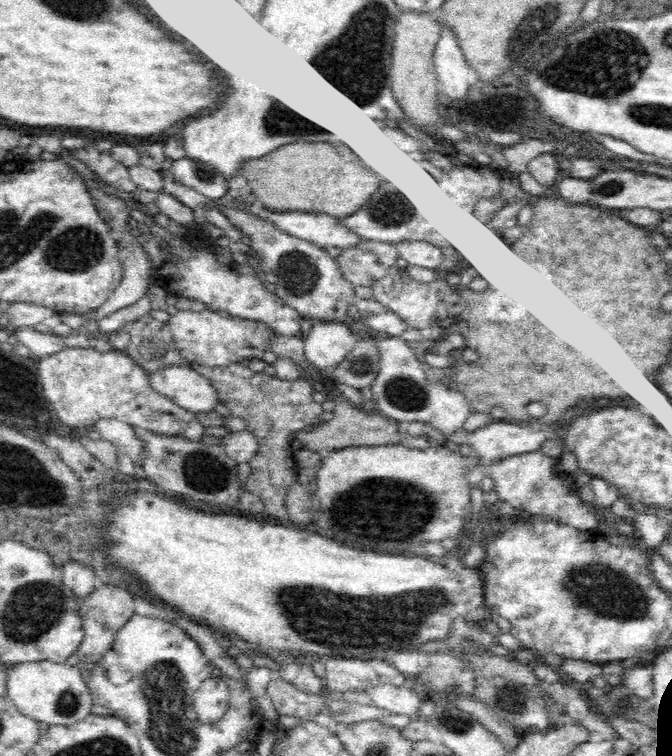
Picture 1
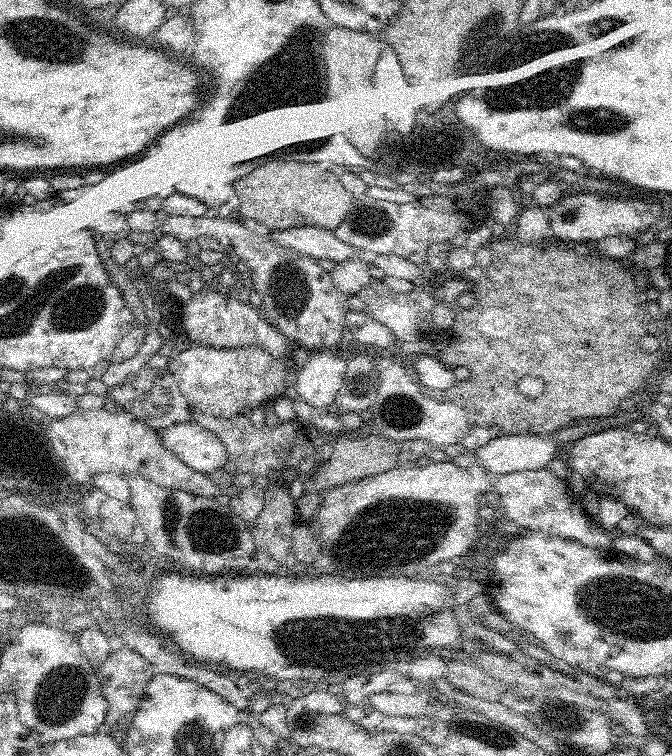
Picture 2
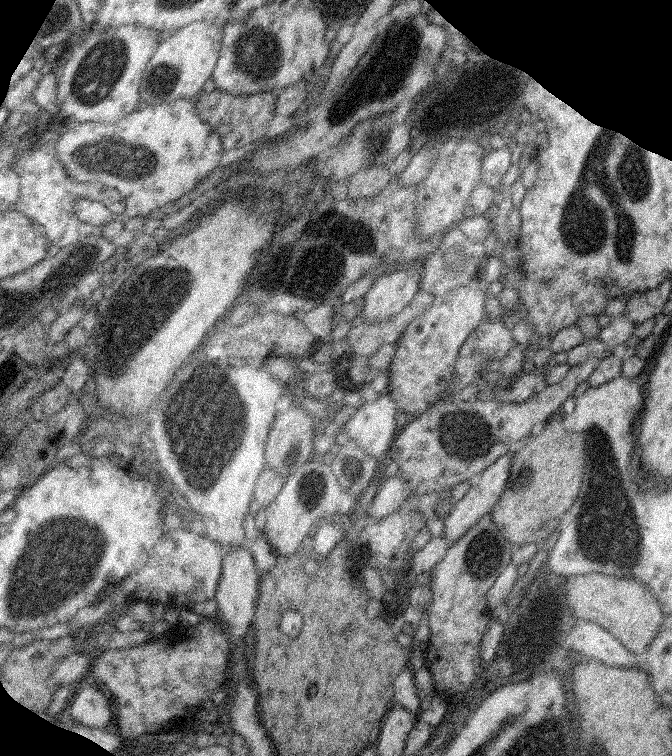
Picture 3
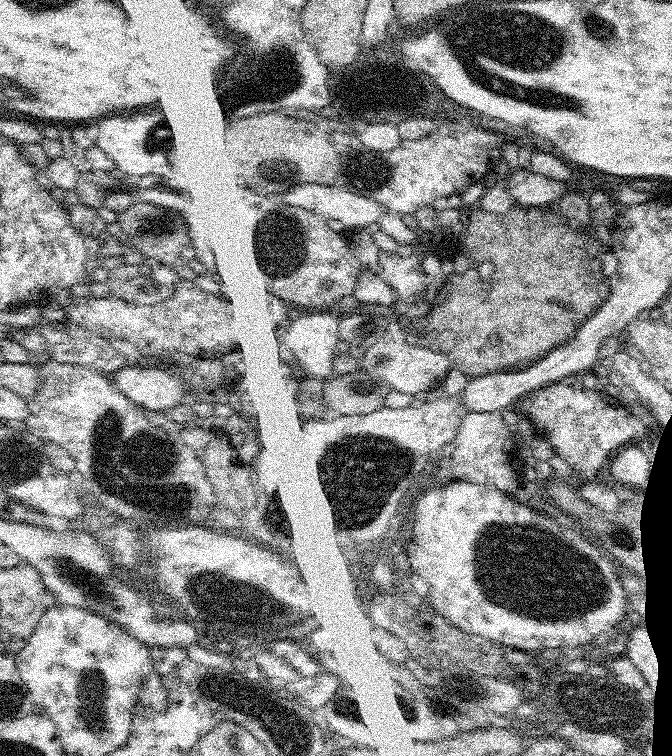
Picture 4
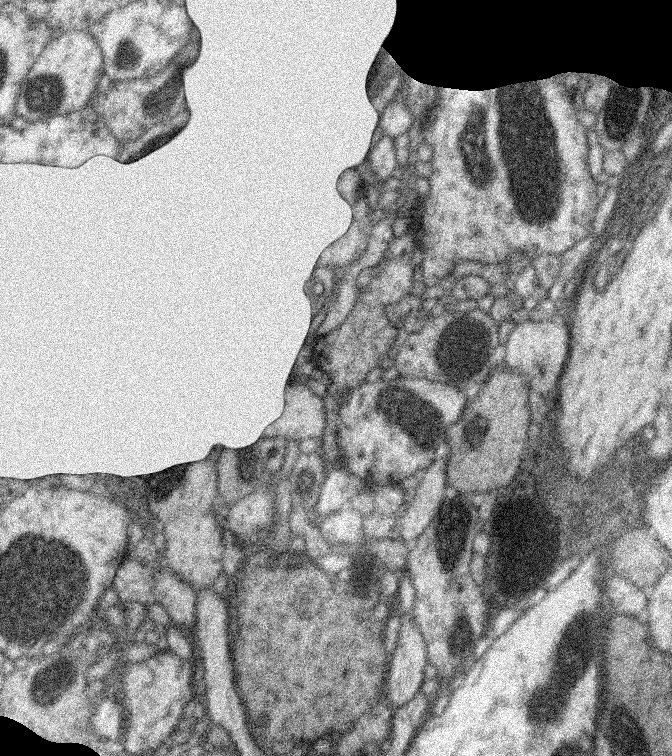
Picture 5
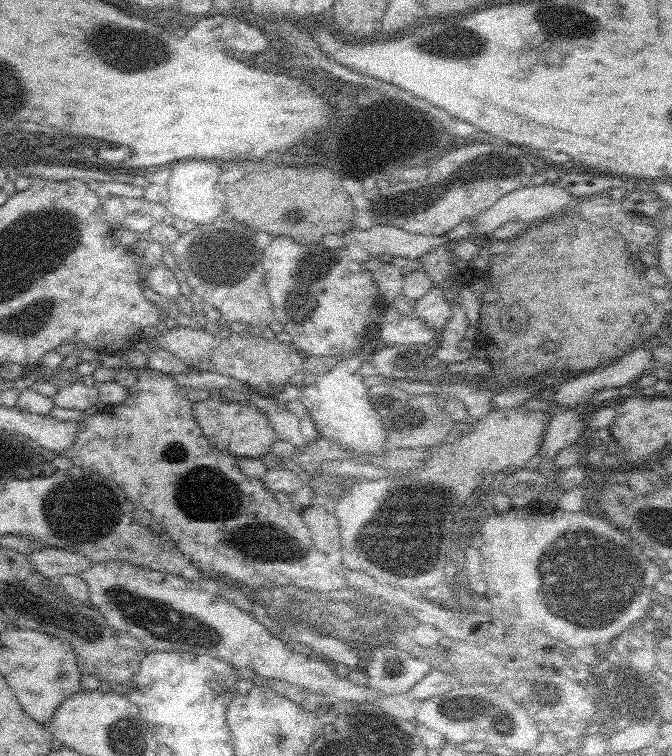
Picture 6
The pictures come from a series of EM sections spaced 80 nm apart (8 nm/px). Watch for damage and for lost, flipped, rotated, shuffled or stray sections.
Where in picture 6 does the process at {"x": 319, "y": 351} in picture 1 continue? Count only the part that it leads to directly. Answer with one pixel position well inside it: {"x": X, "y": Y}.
{"x": 339, "y": 403}

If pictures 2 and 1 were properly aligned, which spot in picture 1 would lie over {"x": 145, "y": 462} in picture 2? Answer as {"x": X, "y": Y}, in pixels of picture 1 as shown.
{"x": 141, "y": 403}

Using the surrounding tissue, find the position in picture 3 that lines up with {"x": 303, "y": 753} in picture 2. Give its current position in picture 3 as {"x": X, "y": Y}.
{"x": 58, "y": 241}

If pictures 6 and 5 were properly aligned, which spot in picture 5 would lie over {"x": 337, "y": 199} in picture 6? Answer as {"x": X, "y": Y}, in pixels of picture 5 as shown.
{"x": 478, "y": 478}

